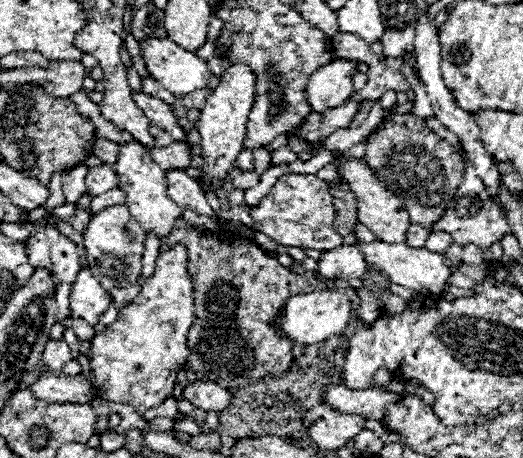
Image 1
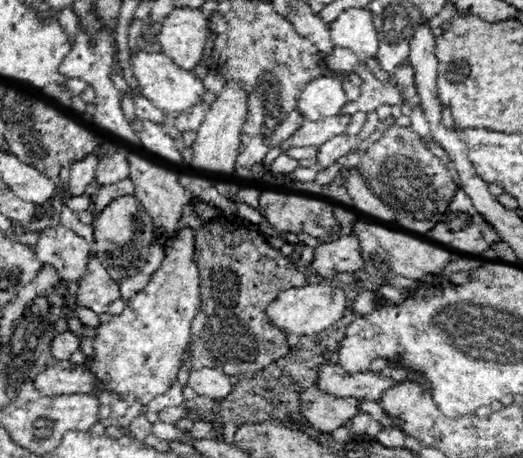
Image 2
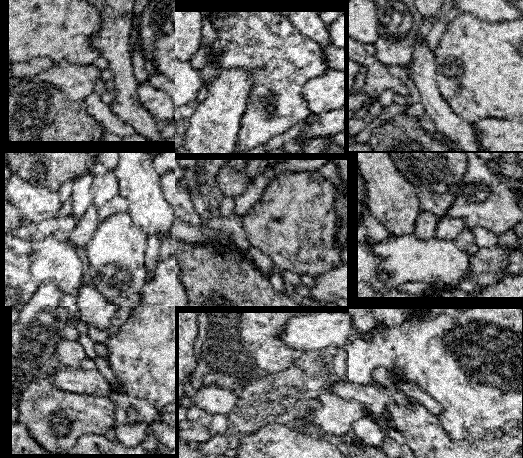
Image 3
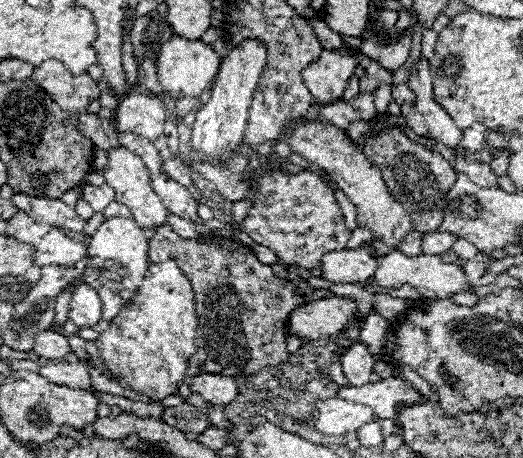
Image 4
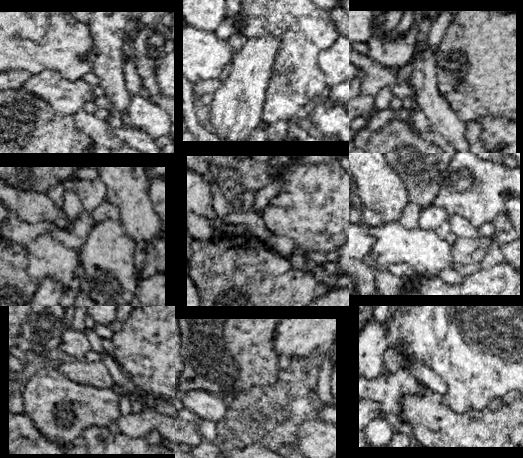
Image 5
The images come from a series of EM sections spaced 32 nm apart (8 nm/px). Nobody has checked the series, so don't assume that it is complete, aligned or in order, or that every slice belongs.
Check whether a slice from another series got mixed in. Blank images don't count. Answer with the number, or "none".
none

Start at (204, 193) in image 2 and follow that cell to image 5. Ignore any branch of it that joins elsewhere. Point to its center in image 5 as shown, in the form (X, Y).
(193, 195)

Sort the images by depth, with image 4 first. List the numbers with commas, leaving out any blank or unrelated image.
4, 5, 3, 1, 2

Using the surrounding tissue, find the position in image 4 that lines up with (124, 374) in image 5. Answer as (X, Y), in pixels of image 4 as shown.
(104, 376)

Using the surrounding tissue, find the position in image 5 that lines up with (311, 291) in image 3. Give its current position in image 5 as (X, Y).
(334, 265)

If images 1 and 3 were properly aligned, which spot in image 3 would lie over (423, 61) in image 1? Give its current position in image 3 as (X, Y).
(419, 70)

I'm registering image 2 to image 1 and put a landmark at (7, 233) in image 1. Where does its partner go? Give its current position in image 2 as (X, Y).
(17, 230)

